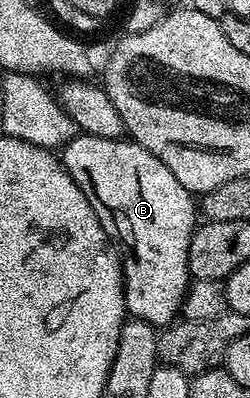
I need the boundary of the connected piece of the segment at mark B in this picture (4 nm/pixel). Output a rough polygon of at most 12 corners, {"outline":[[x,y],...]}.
{"outline":[[130,139],[61,160],[117,246],[128,314],[180,316],[196,198]]}

